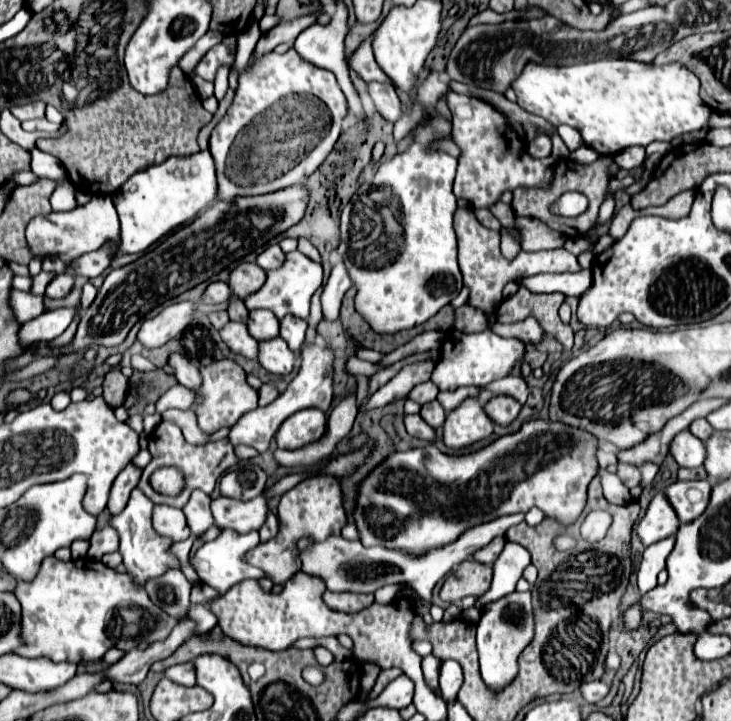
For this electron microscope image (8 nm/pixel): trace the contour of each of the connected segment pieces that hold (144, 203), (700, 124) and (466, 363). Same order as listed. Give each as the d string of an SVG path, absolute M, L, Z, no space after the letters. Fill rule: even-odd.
M198 151L186 157L170 157L160 165L152 165L134 173L118 193L112 195L120 217L118 253L142 253L160 237L192 221L202 209L216 199L216 167L210 151Z
M600 59L588 63L576 63L568 67L526 65L522 75L512 81L512 89L518 97L518 105L528 113L544 117L554 127L566 123L580 131L586 145L600 155L616 155L630 145L646 147L652 141L672 141L674 137L690 131L704 129L710 109L700 99L700 81L682 63L650 65L632 59Z
M486 329L482 333L446 333L442 343L442 357L437 362L432 373L431 381L436 383L440 391L454 391L464 385L476 385L484 387L496 379L506 377L516 363L522 361L526 353L526 345L518 341L516 337L500 337L494 331ZM447 357L447 358L446 358Z

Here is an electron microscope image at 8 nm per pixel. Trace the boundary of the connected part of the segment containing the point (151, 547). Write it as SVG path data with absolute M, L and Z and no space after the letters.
M134 489L132 495L130 495L130 501L126 505L126 509L120 515L114 515L114 519L110 519L110 525L120 535L120 553L124 557L126 571L140 585L144 585L146 579L150 579L150 577L162 575L168 567L180 567L178 561L166 551L172 541L168 537L158 535L154 531L154 527L152 527L152 507L154 507L154 503L140 489Z

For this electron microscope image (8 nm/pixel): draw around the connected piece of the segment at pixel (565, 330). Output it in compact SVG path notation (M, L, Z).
M522 285L516 295L500 303L496 319L500 323L516 323L526 317L534 317L546 333L552 333L566 349L570 349L574 331L558 317L558 307L562 305L562 301L562 293L532 293Z

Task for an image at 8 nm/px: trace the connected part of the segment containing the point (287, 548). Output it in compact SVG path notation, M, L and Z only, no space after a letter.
M316 475L304 479L294 489L284 493L278 505L278 521L280 521L278 535L250 549L250 553L246 553L246 563L260 567L266 573L266 577L272 579L274 585L284 585L292 575L300 571L296 543L302 537L310 537L310 541L324 541L326 537L340 535L340 529L348 521L344 509L344 493L338 477Z

